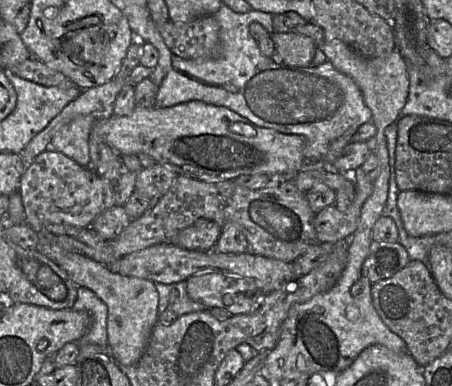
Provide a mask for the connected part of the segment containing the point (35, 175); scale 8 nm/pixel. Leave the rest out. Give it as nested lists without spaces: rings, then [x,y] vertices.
[[[53,149],[41,153],[27,166],[19,192],[25,208],[25,222],[37,233],[50,224],[90,228],[99,214],[116,206],[114,184]]]

